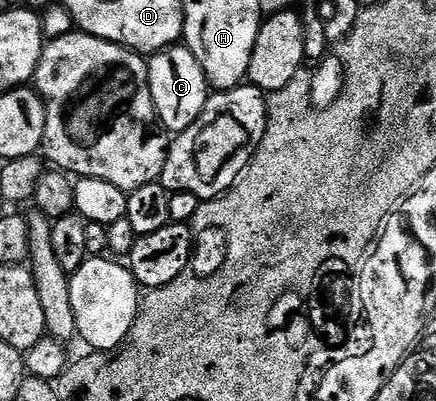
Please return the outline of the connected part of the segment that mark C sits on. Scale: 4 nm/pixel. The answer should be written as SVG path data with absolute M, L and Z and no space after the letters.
M185 44L172 45L168 49L162 49L149 58L146 66L150 90L152 91L152 103L154 111L158 114L161 128L167 134L177 135L182 133L204 111L204 103L208 96L206 76L192 51Z

